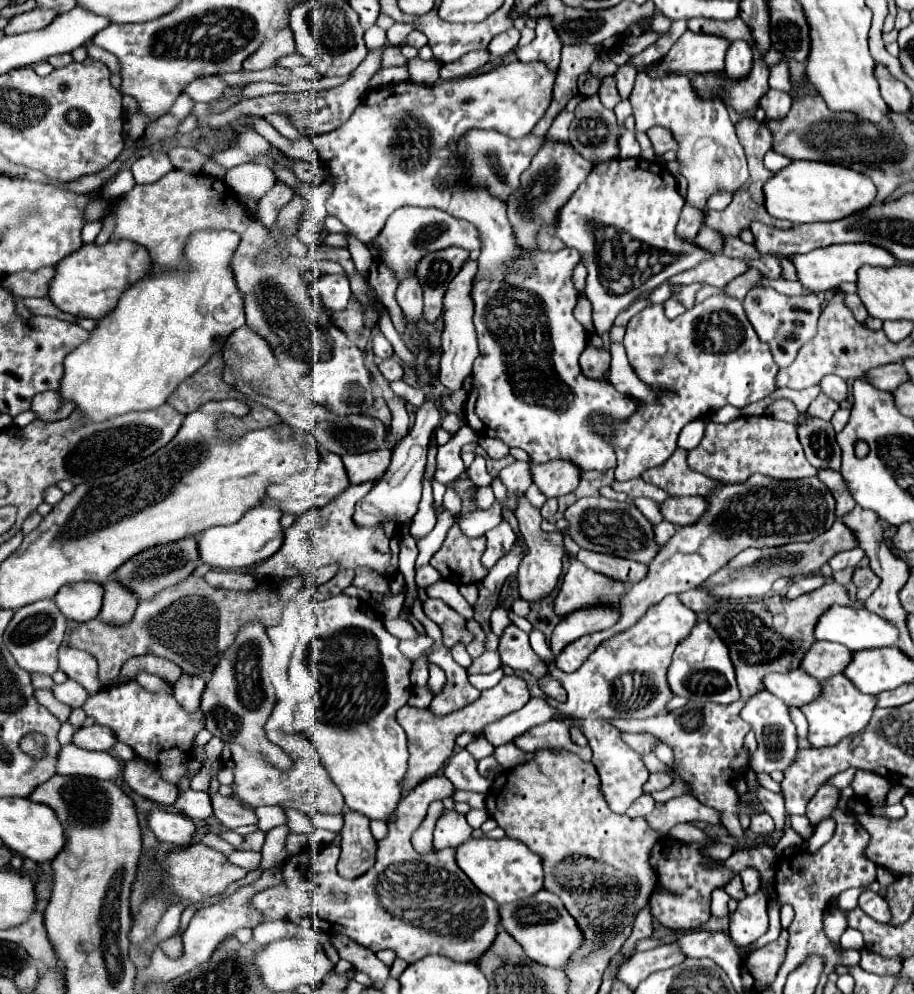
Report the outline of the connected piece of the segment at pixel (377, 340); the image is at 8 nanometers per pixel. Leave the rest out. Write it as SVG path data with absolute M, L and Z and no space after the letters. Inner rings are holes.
M376 335L376 337L372 339L372 351L374 351L374 355L376 355L378 359L388 359L388 357L394 355L394 349L392 349L390 341L388 341L384 335Z

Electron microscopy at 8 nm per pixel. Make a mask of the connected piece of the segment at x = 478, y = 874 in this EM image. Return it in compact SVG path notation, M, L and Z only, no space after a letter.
M468 839L456 847L456 863L468 879L498 905L528 899L542 889L542 861L522 841L516 839Z

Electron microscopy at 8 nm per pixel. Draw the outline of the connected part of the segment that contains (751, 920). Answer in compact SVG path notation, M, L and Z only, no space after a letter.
M764 891L748 895L738 903L738 909L730 915L730 937L738 947L754 943L768 929L766 897Z

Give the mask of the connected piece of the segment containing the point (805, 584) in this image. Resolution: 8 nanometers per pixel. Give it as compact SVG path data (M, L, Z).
M810 575L810 577L794 579L794 583L790 585L786 597L788 597L788 599L794 599L794 597L804 595L804 593L810 593L810 591L814 591L814 589L818 589L818 587L822 587L822 585L824 585L822 575Z

